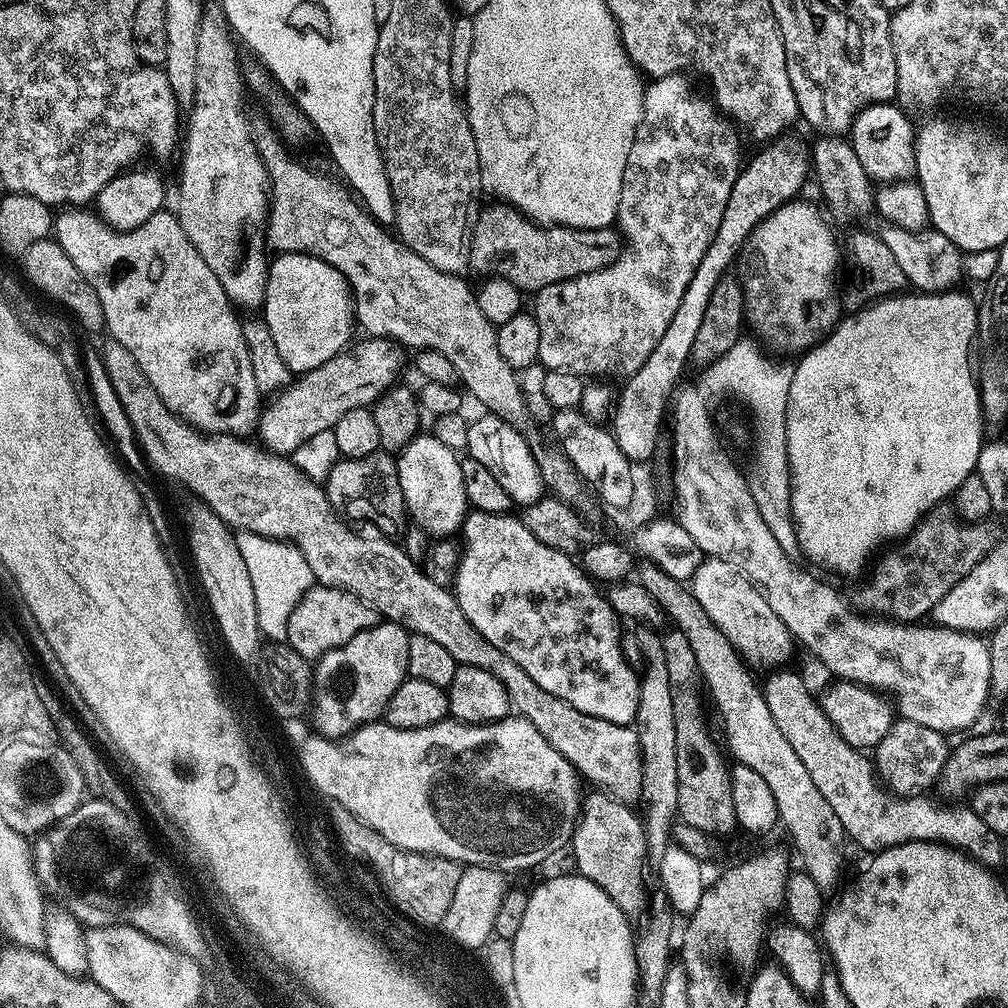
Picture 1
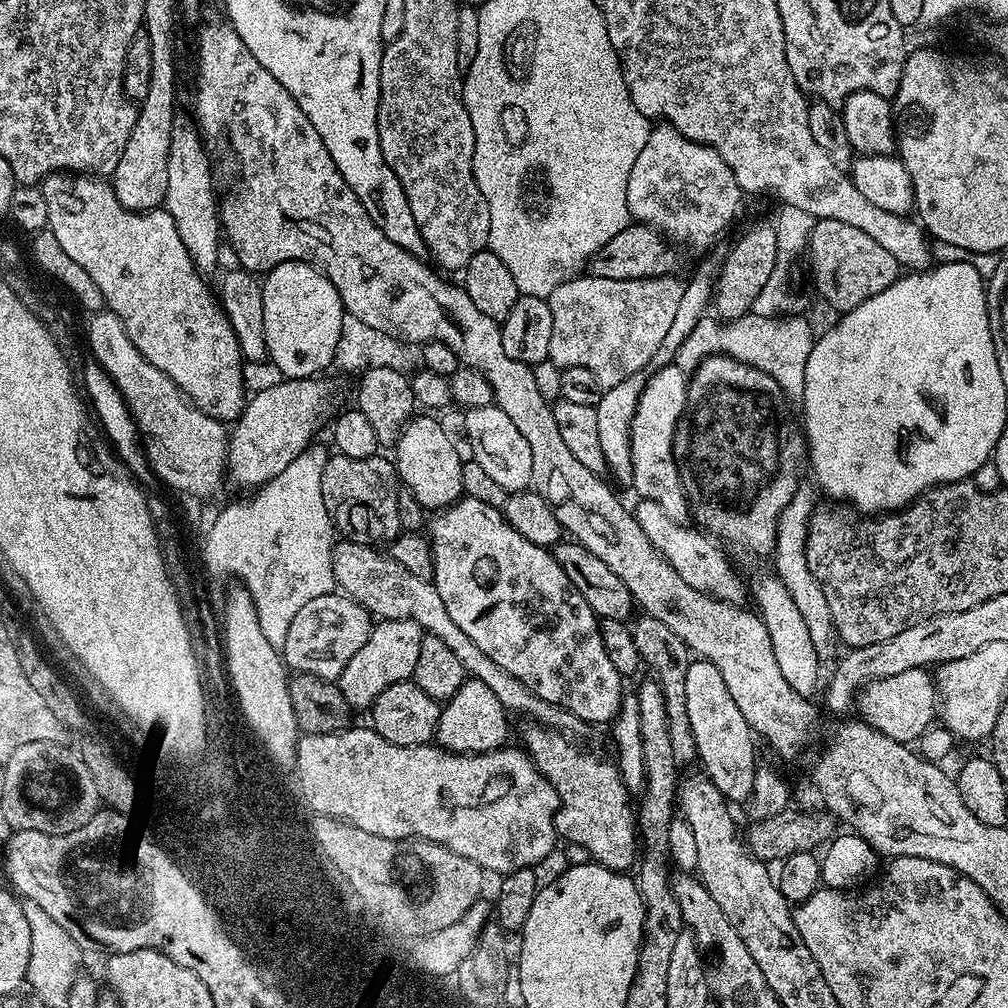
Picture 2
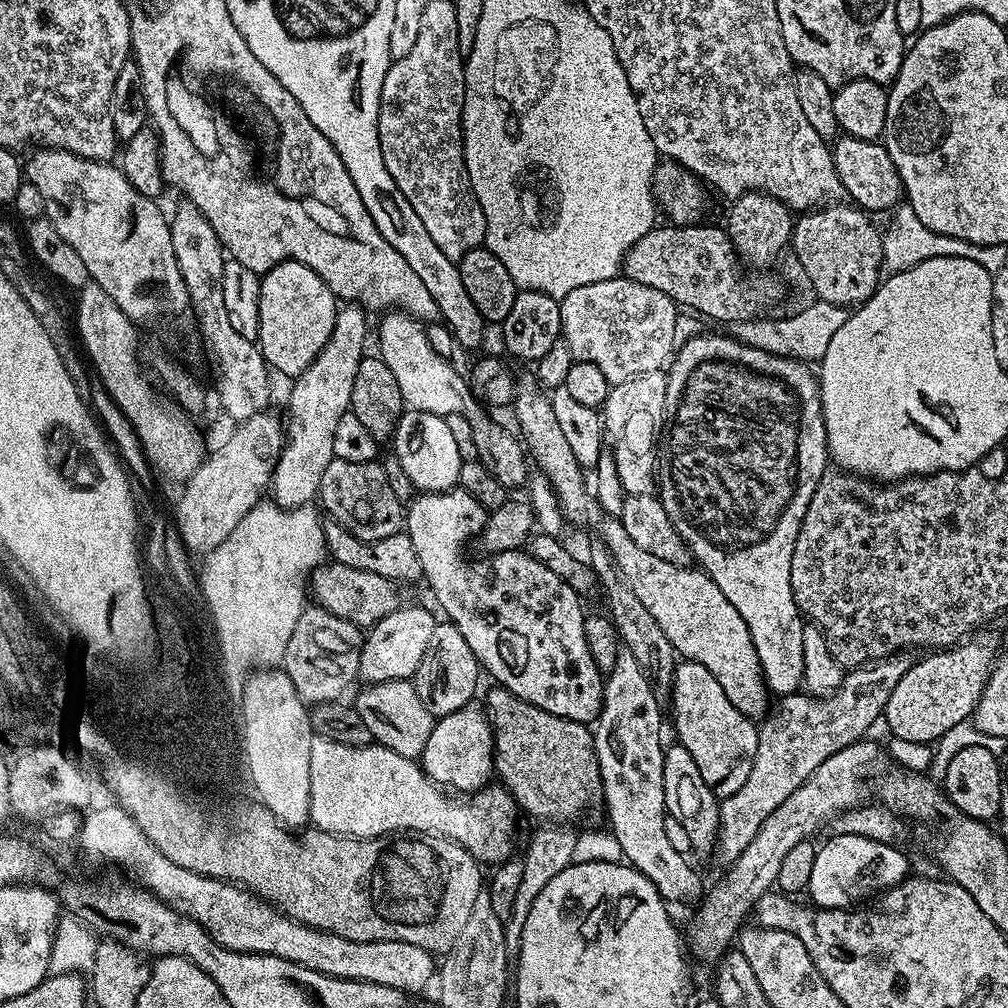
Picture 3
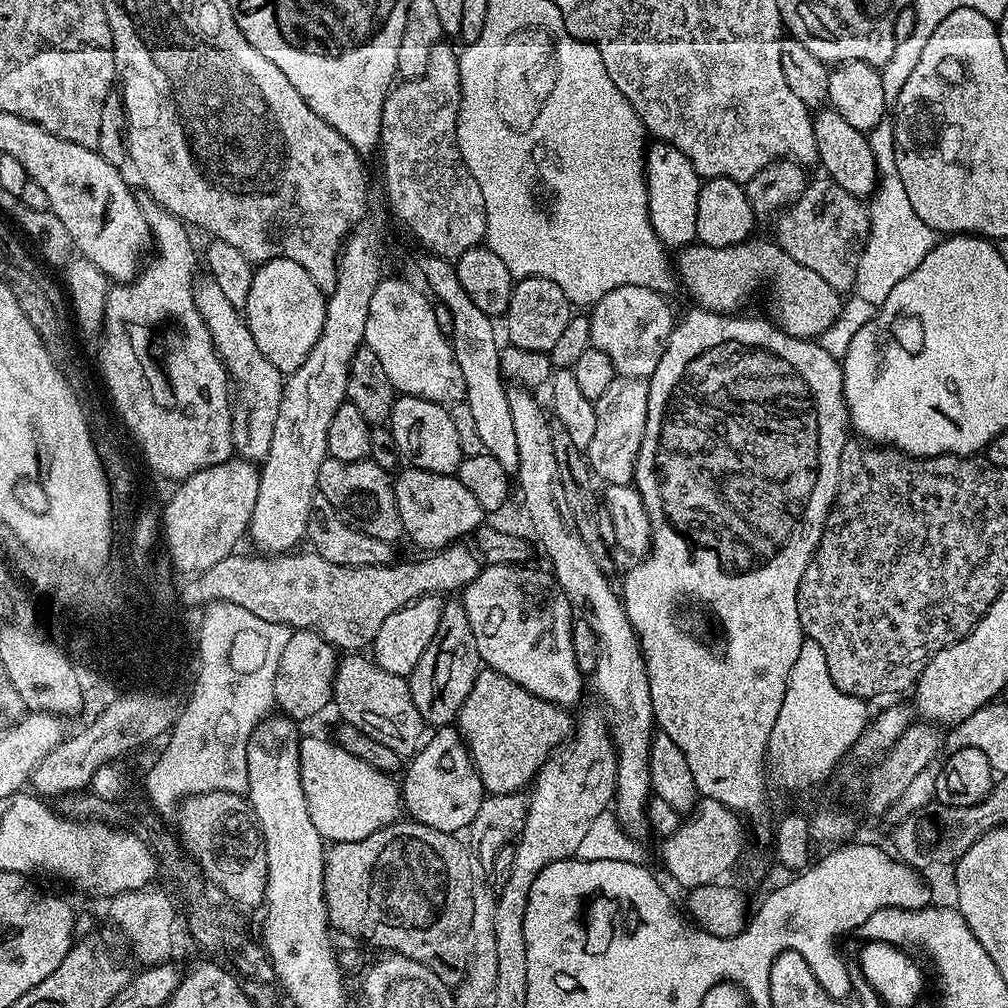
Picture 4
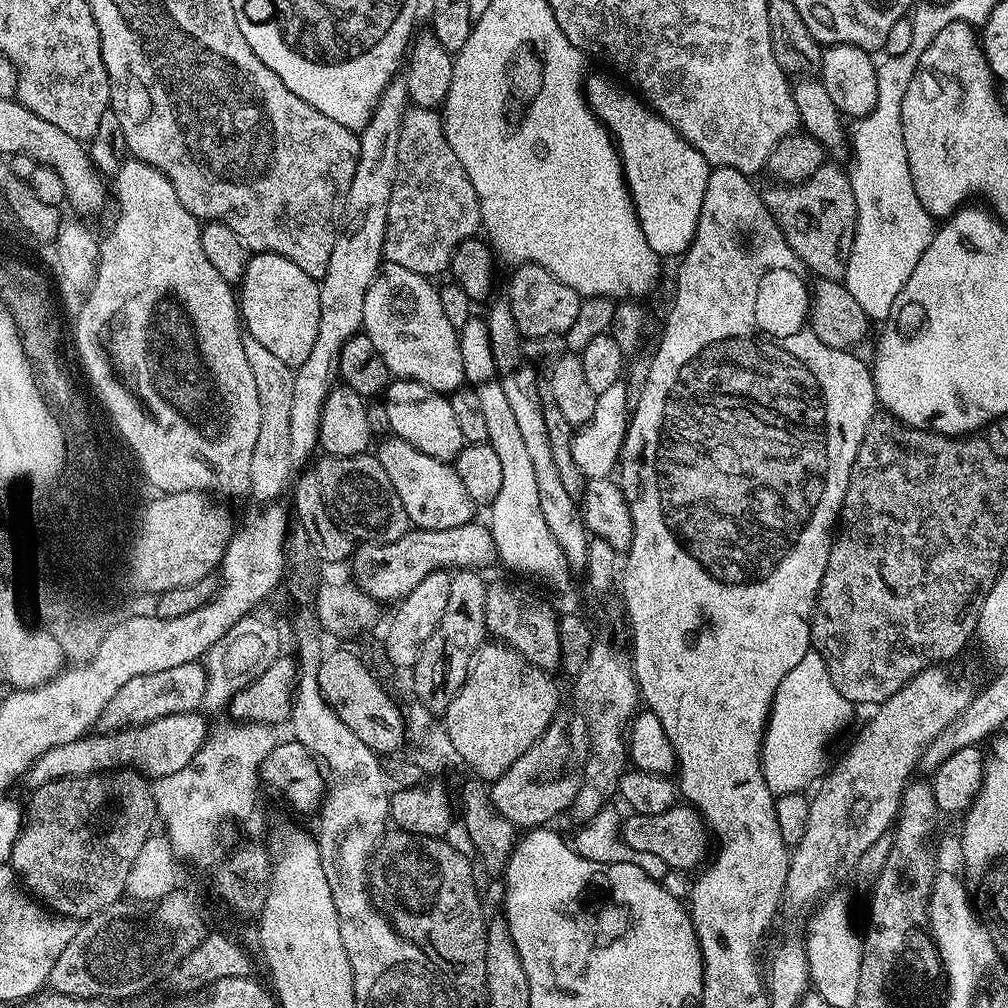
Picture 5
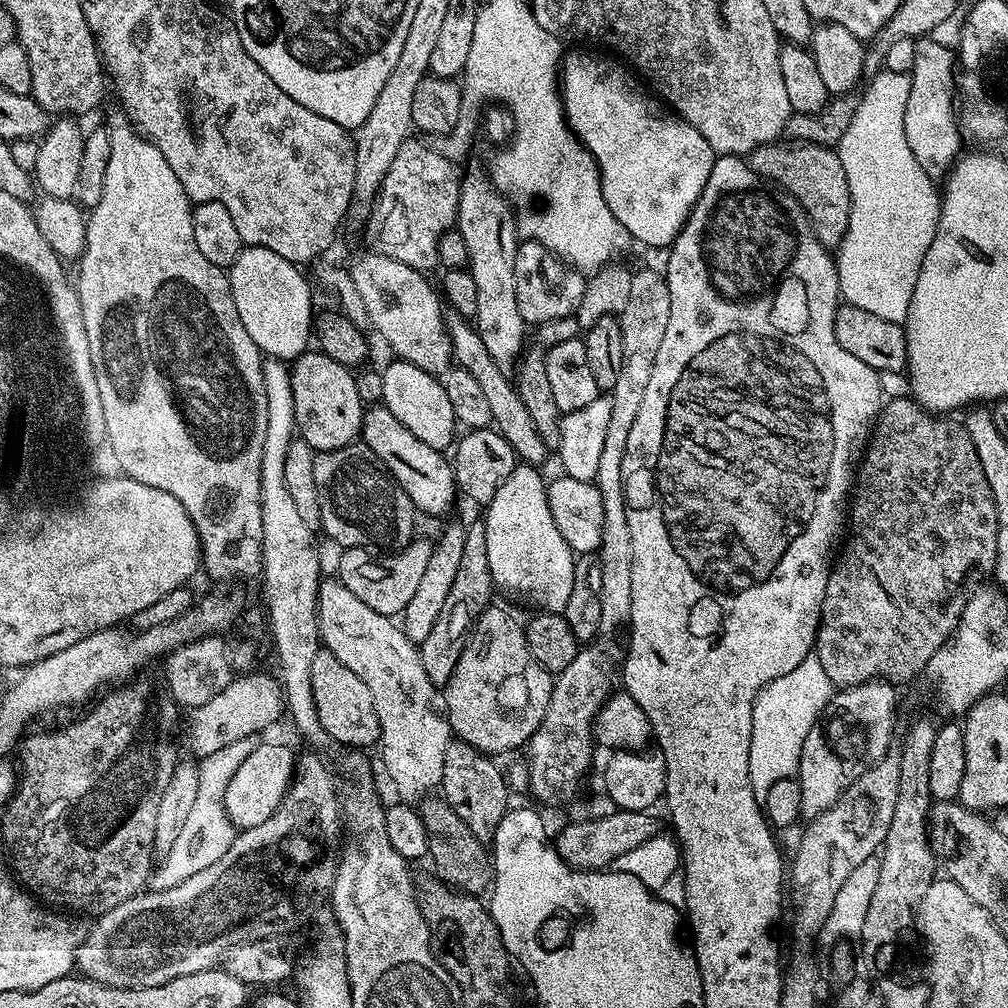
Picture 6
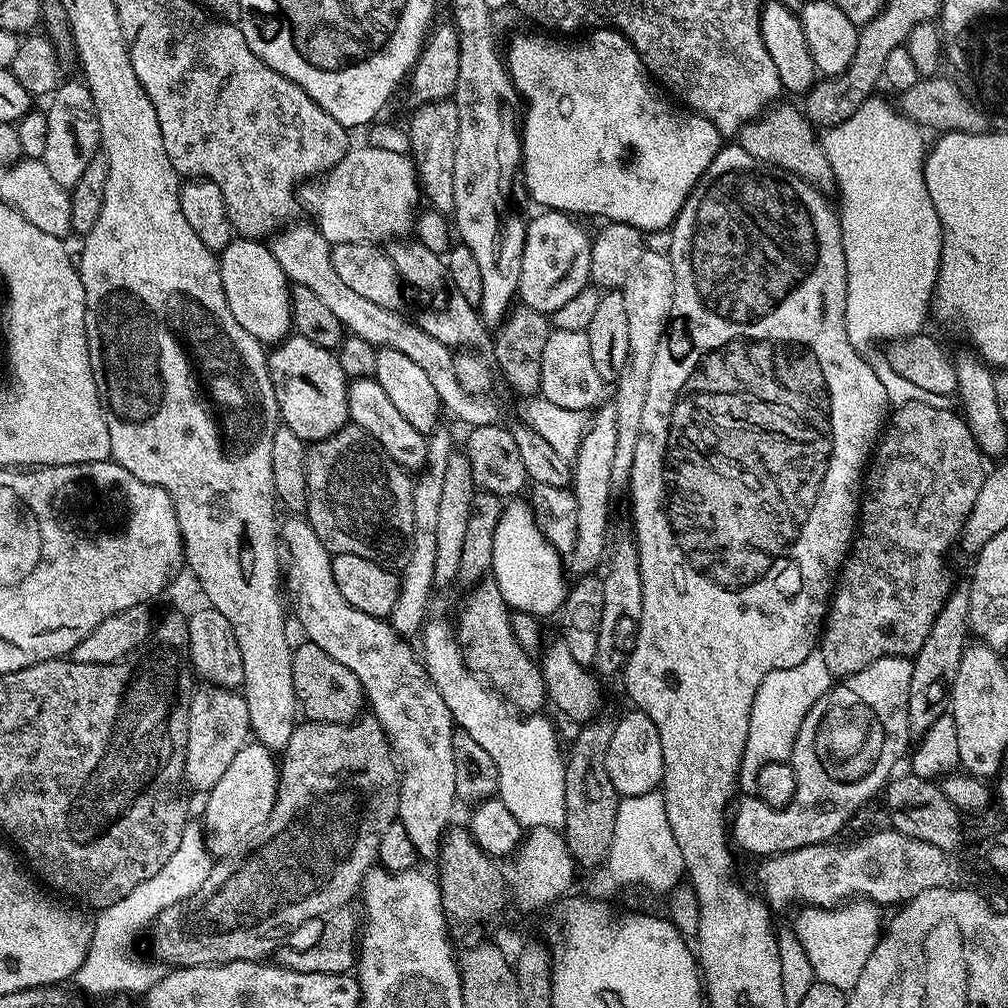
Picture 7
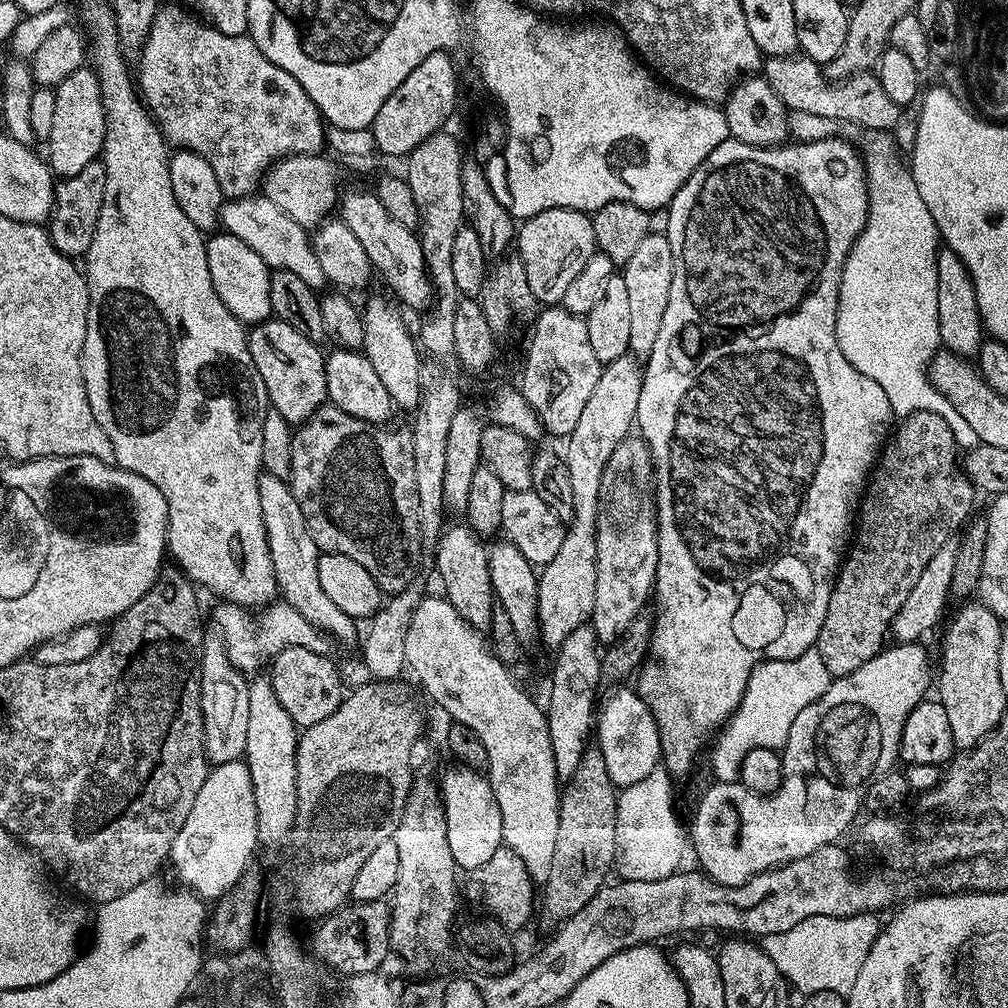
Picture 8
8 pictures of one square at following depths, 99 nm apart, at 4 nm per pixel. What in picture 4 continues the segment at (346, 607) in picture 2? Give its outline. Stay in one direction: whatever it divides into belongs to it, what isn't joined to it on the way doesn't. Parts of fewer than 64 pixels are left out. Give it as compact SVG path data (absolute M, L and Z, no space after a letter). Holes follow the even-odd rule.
M307 630L293 631L286 642L286 650L282 650L282 658L278 662L275 707L288 719L297 722L318 715L327 704L329 707L333 703L332 683L336 677L337 663L338 650L318 633Z

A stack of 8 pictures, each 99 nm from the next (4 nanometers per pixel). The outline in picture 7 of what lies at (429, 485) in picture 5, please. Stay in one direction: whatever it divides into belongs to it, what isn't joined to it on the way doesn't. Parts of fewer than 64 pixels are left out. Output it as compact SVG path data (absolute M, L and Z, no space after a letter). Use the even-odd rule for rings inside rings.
M371 376L348 380L348 419L363 430L391 460L398 462L405 470L423 469L428 459L425 433L414 430L402 413L390 402L386 390Z

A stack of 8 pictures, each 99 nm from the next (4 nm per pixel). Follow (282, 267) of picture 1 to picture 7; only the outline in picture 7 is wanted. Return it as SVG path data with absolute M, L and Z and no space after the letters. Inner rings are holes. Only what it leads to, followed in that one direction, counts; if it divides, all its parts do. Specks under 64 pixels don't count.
M233 238L218 254L218 269L222 300L225 305L228 303L227 315L234 322L238 322L243 335L253 336L256 340L265 340L268 346L275 345L289 335L292 328L290 281L265 243L256 238Z

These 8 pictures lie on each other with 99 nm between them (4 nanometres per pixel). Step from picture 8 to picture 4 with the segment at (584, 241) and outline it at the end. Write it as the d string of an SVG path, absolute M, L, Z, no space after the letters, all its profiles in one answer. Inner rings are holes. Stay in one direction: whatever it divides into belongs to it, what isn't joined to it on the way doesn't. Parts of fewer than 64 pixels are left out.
M550 278L517 280L512 285L510 306L502 317L504 328L508 331L507 343L513 348L551 353L573 315L574 305L566 298L566 294L562 294L557 284L550 282Z

